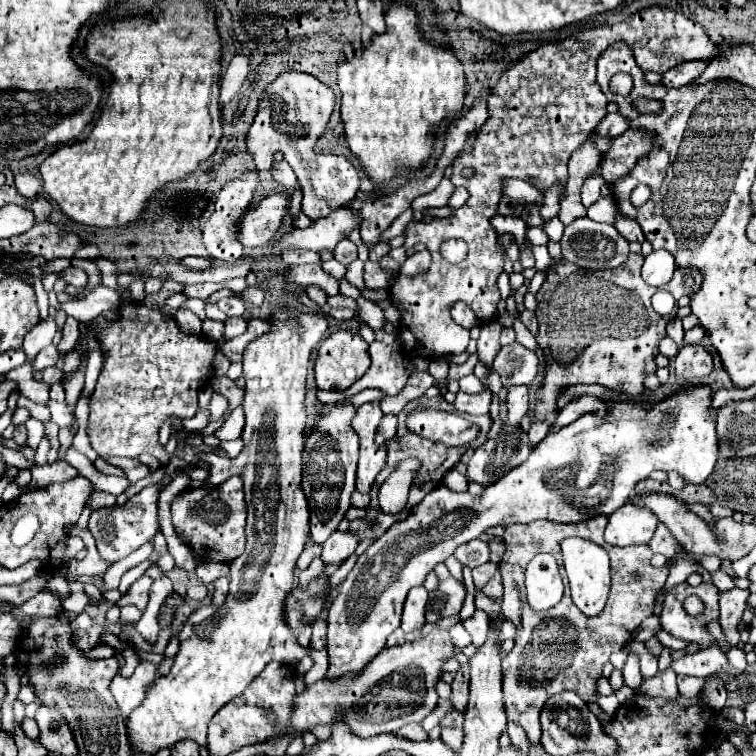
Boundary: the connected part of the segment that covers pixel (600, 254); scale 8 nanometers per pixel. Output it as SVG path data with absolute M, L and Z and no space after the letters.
M587 217L575 219L565 227L565 233L561 237L561 253L567 261L585 267L585 269L607 269L607 267L619 267L627 255L629 255L629 243L621 237L621 233L613 225L595 223Z

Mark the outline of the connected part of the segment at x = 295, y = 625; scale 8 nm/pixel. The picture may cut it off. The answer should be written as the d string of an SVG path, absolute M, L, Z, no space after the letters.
M321 573L311 579L307 587L297 585L285 599L285 623L291 631L301 631L307 625L313 625L321 613L331 605L329 597L329 575Z

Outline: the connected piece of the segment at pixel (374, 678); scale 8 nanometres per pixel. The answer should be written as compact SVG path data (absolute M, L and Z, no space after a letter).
M415 641L409 645L387 647L359 675L347 673L337 681L323 679L309 685L295 699L295 711L289 727L285 731L277 731L277 735L289 731L309 731L315 725L331 725L337 717L345 719L345 723L349 723L349 727L361 737L399 731L403 725L413 721L421 723L435 709L439 699L435 691L439 681L437 673L453 655L455 645L451 641L437 645Z

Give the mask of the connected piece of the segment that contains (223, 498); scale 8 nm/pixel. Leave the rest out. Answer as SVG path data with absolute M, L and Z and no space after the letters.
M231 477L217 487L211 495L203 489L181 493L171 503L173 525L177 531L185 535L187 545L197 553L211 561L231 561L245 549L245 519L247 505L243 493L243 481L239 477Z

